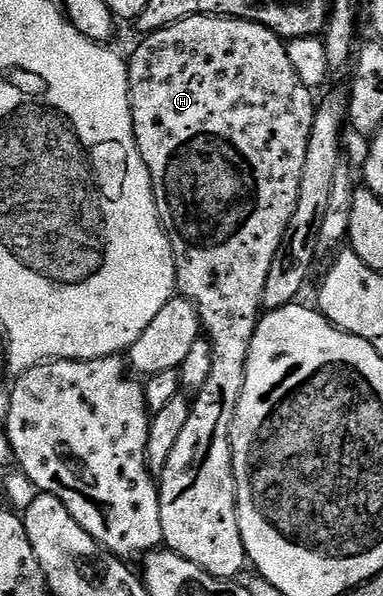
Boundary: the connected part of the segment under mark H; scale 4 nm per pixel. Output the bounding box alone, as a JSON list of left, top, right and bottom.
[127,16,317,580]

